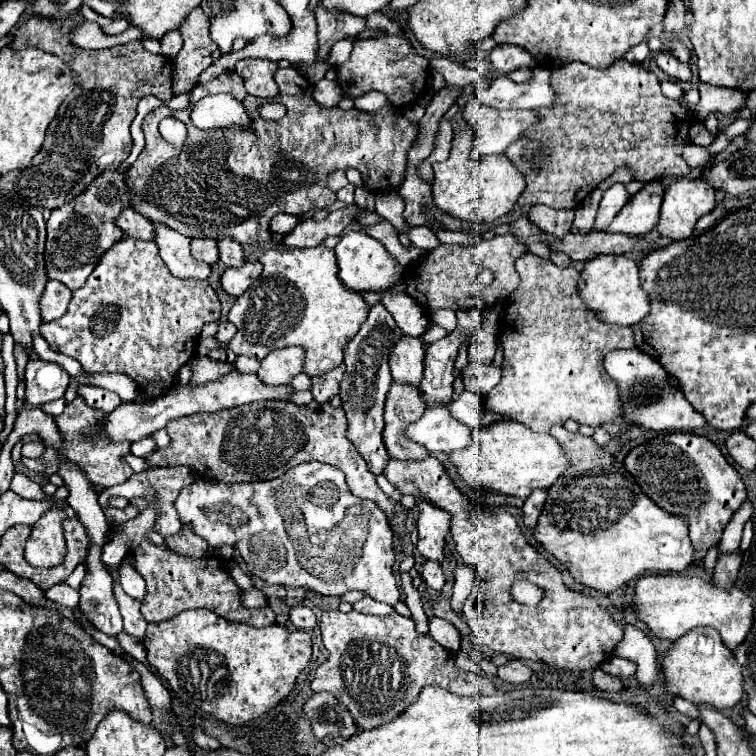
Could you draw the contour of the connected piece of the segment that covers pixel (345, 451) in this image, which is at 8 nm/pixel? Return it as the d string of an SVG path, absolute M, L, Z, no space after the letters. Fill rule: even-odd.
M252 402L232 410L220 410L216 414L192 414L168 422L170 444L166 448L154 448L144 456L146 464L152 468L162 466L190 466L198 476L208 480L218 480L226 484L234 482L260 482L272 480L296 464L318 460L336 466L344 472L346 484L358 498L372 500L380 510L384 510L388 522L394 516L396 502L390 500L376 484L376 476L368 472L366 462L352 450L346 438L346 416L342 408L332 408L328 402L310 402L298 406L290 402L278 406L276 402ZM278 412L282 418L278 418Z

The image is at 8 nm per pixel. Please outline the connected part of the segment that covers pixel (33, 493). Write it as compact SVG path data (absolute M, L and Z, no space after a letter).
M14 474L12 476L12 480L10 480L10 490L14 492L14 494L18 494L20 498L28 498L28 500L38 500L38 498L50 498L50 496L44 496L42 494L42 488L40 488L40 484L36 484L36 482L32 482L28 476L24 476L24 474Z

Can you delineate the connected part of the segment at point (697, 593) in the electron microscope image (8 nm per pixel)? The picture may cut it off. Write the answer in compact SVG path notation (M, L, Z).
M648 574L642 576L634 588L634 608L638 618L648 630L662 640L678 640L696 626L710 626L718 630L722 642L734 650L740 646L754 624L752 598L738 590L720 590L710 580L700 576L674 576L674 574Z

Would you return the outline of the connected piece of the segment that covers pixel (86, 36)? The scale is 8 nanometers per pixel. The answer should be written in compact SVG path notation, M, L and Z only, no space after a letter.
M84 20L74 28L70 40L76 48L92 48L94 50L94 48L112 48L112 46L126 44L126 42L132 42L138 38L140 38L140 30L132 30L132 28L128 28L120 36L106 36L98 24Z

